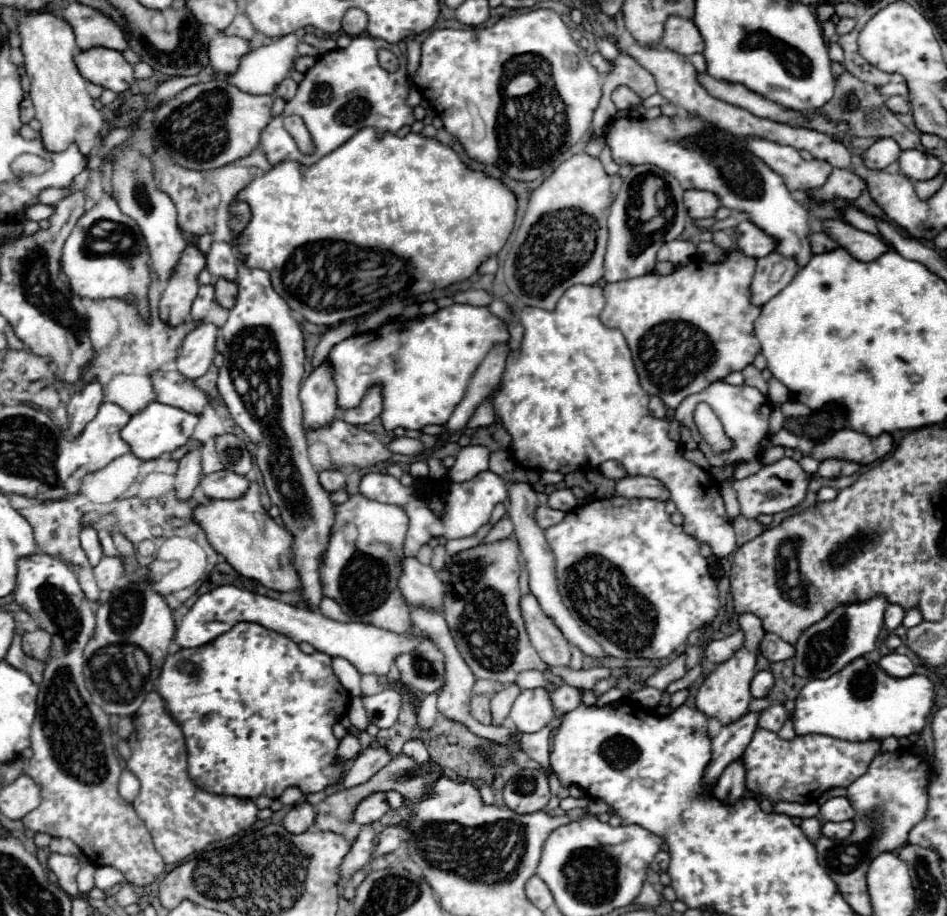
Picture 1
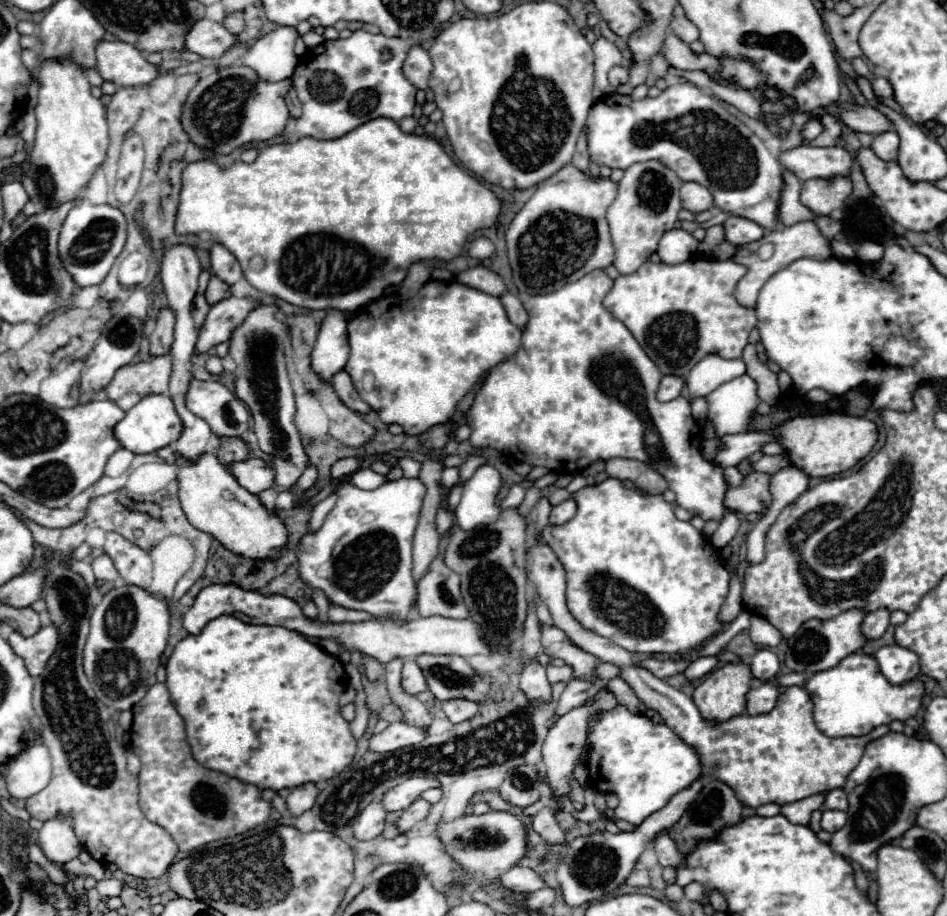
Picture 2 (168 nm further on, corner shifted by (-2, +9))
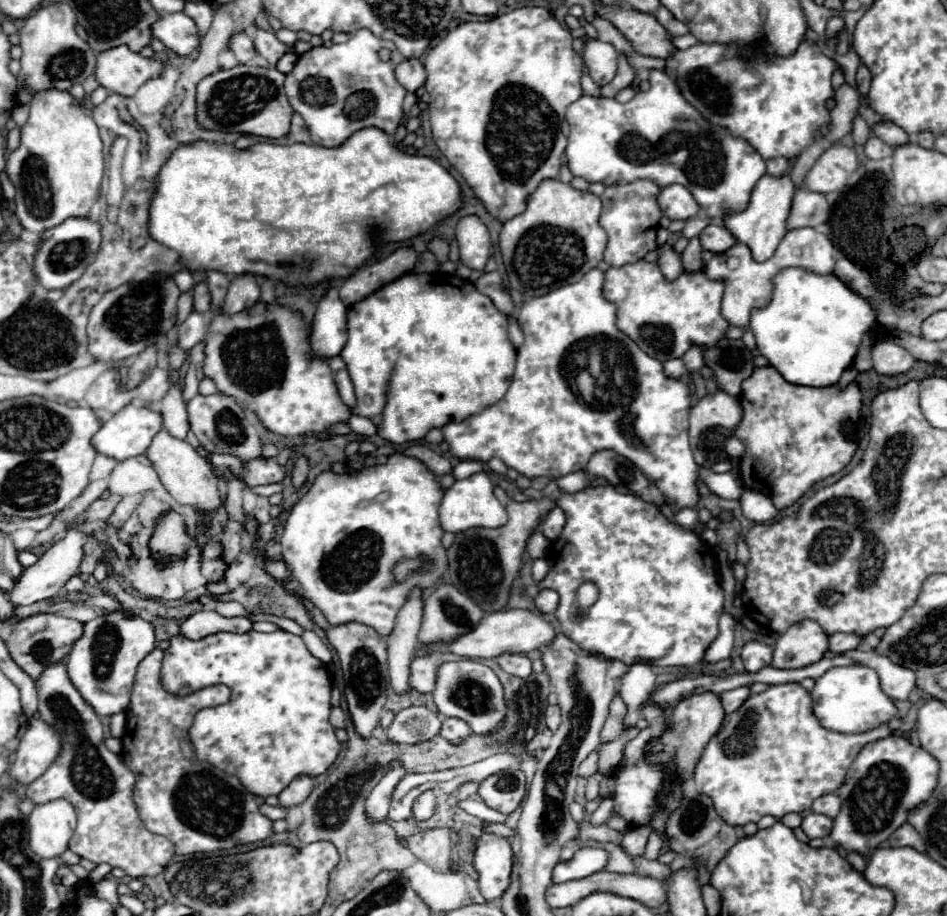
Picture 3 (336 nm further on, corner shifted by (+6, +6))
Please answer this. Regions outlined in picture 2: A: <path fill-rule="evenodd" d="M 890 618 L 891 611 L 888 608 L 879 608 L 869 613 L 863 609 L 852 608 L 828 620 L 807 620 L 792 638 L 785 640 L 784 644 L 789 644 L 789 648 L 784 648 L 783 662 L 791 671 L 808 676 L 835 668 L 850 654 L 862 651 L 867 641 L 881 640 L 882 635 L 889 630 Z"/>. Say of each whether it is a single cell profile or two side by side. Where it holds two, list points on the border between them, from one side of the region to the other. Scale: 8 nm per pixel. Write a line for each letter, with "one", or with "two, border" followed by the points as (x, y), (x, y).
A: two, border (867, 613), (864, 616), (861, 631), (868, 640)

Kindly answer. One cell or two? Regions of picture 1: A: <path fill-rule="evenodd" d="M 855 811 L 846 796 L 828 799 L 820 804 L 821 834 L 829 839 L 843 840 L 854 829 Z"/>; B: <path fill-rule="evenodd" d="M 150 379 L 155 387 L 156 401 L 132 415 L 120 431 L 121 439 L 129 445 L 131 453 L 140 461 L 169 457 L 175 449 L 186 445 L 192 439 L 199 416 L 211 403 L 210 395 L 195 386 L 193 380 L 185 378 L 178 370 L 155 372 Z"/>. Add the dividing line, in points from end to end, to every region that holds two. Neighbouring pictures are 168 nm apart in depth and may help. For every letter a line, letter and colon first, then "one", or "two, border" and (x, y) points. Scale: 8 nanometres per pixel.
A: two, border (852, 820), (837, 821), (822, 822)
B: two, border (156, 401), (177, 406), (198, 416)

